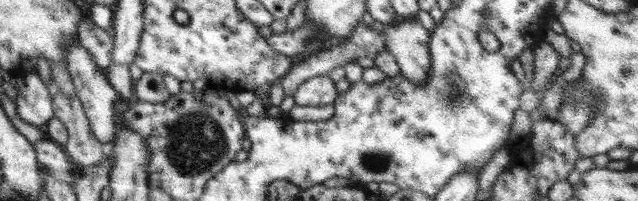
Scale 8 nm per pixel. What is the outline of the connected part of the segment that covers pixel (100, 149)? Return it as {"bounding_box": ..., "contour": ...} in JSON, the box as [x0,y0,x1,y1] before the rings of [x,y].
{"bounding_box":[52,90,107,168],"contour":[[[59,90],[52,99],[54,117],[59,119],[68,131],[64,152],[73,162],[84,168],[105,160],[107,149],[91,132],[89,118],[79,96],[67,97]]]}

